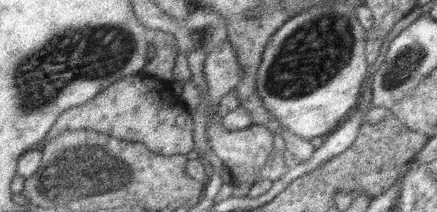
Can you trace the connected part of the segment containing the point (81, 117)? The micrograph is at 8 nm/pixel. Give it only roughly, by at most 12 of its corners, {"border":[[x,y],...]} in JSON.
{"border":[[131,75],[59,117],[47,139],[101,131],[161,155],[197,151],[171,81]]}

